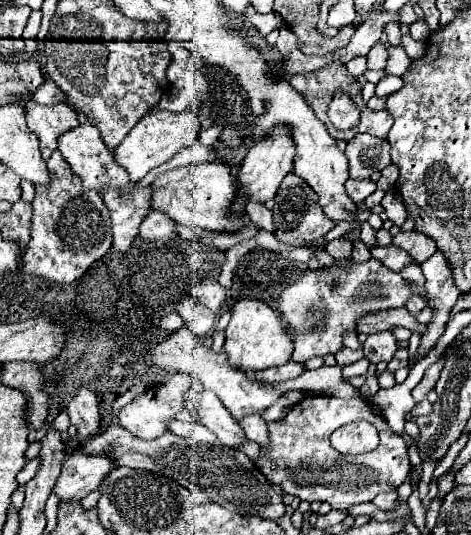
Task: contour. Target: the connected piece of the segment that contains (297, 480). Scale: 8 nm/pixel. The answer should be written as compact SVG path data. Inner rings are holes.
M333 396L303 398L291 408L285 420L269 422L269 436L271 448L261 450L261 458L257 460L257 468L267 476L267 480L281 486L291 496L299 496L307 502L329 502L337 510L339 506L369 502L381 492L397 490L411 470L405 440L397 436L389 428L387 420L375 414L371 406L359 396L353 396L349 400ZM353 420L367 420L375 424L375 428L379 428L381 444L377 450L363 456L343 456L333 450L333 446L329 444L331 432Z

